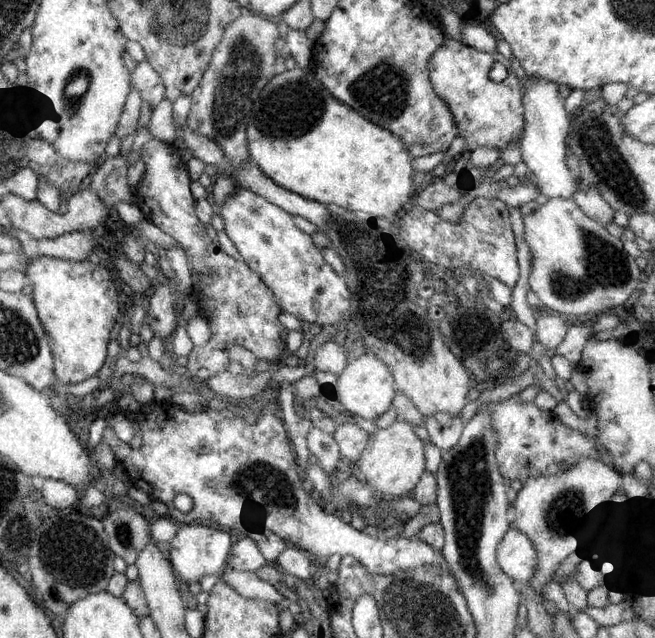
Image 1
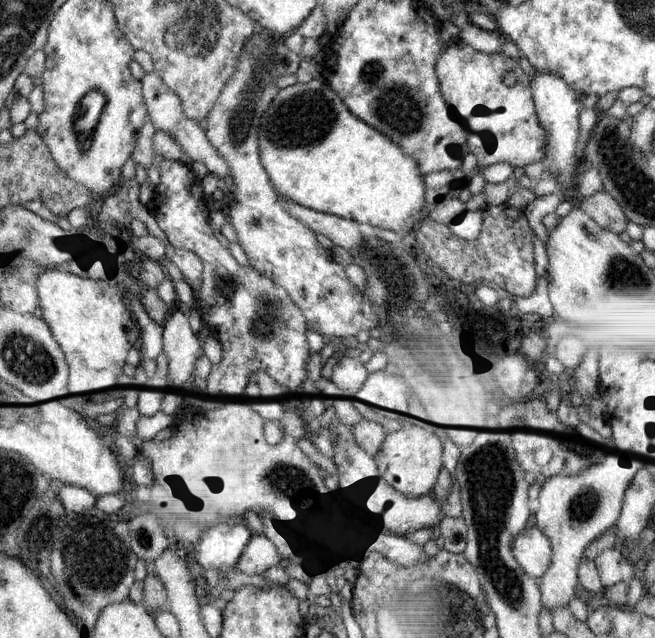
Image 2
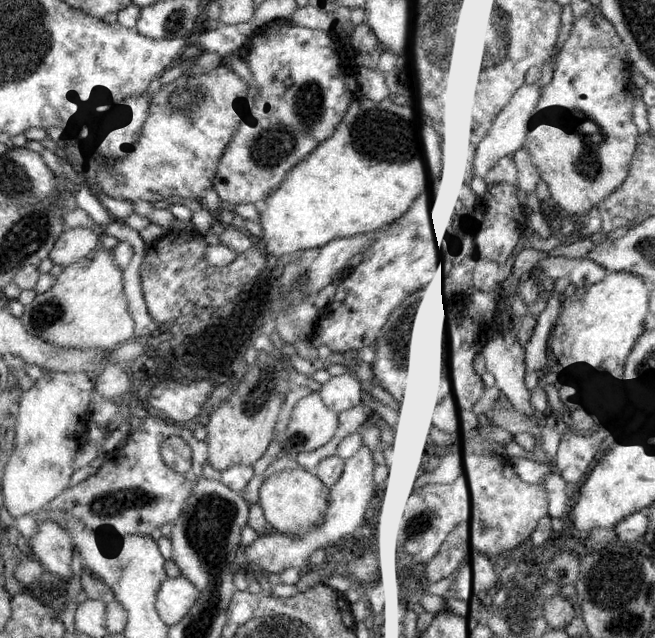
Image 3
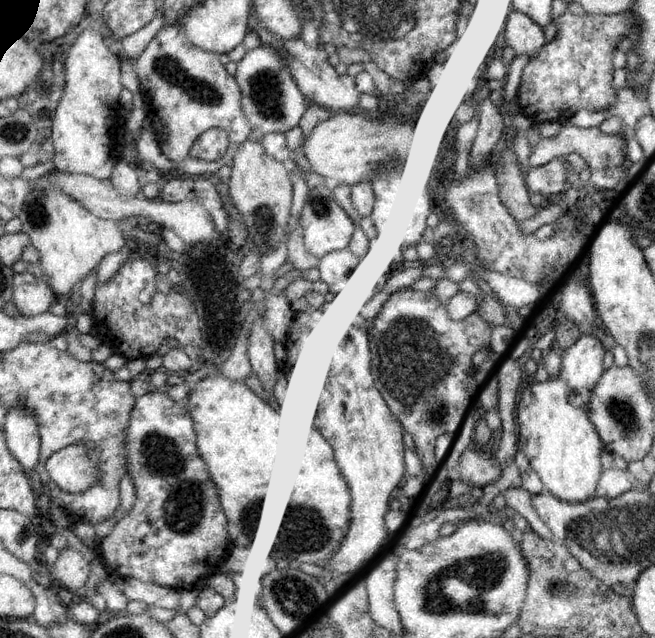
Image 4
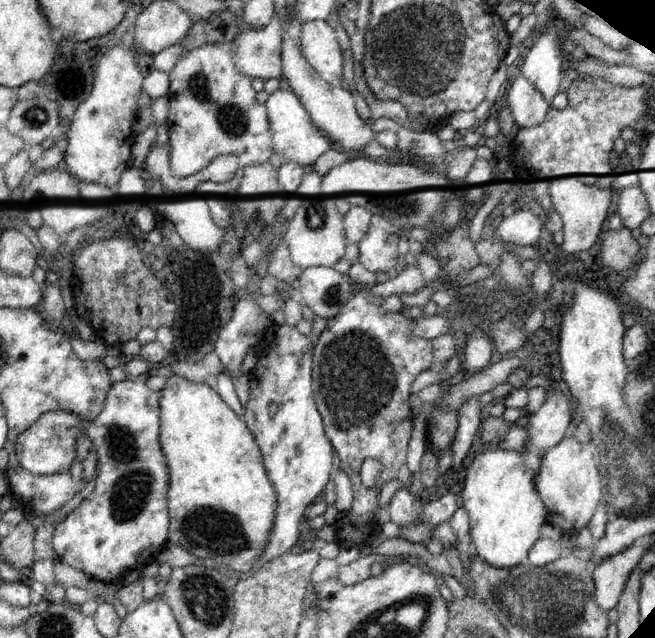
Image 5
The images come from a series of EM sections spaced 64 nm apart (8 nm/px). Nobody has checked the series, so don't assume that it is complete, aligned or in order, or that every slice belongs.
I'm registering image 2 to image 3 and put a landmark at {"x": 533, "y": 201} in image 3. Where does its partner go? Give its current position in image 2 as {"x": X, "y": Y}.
{"x": 141, "y": 187}

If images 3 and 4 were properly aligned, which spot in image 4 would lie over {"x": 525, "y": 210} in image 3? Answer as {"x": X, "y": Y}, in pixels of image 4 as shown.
{"x": 440, "y": 510}

